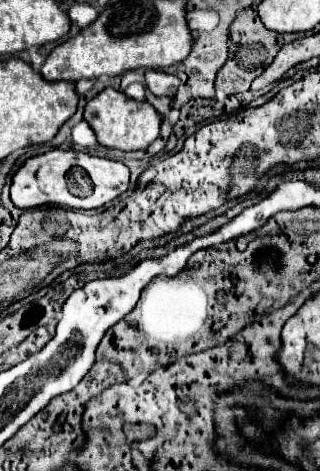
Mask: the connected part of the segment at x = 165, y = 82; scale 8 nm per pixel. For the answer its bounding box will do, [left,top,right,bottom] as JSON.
[145,70,181,96]

